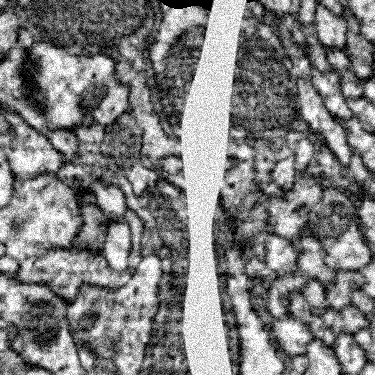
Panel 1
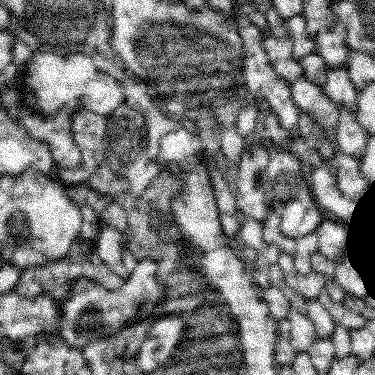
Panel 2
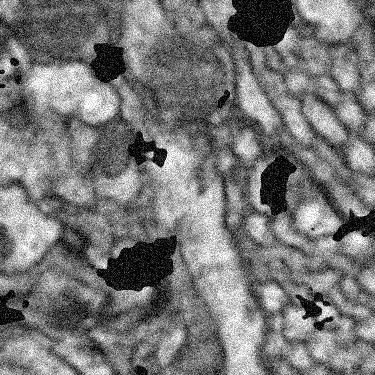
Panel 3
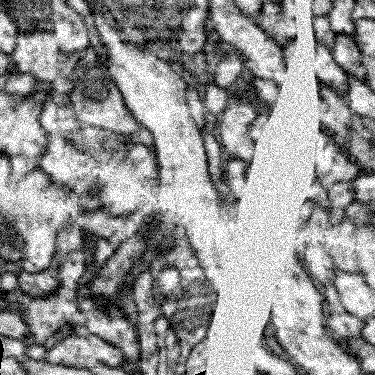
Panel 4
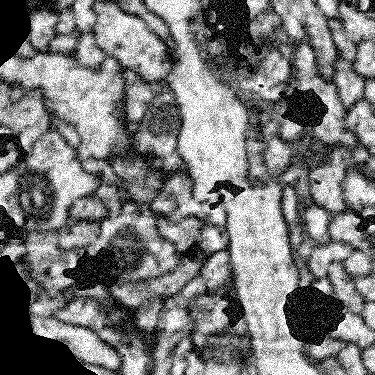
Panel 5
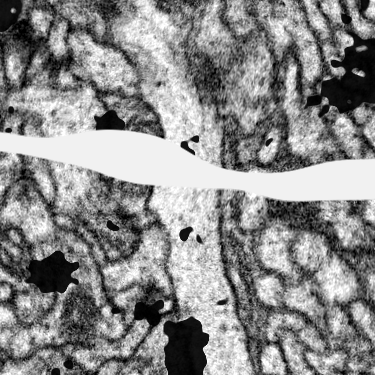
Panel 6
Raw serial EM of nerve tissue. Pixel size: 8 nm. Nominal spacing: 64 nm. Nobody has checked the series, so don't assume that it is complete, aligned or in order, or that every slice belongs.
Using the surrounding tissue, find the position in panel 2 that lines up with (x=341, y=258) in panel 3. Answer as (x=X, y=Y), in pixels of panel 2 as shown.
(x=324, y=260)

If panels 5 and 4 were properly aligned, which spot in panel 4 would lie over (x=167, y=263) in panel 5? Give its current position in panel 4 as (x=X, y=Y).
(x=119, y=239)

